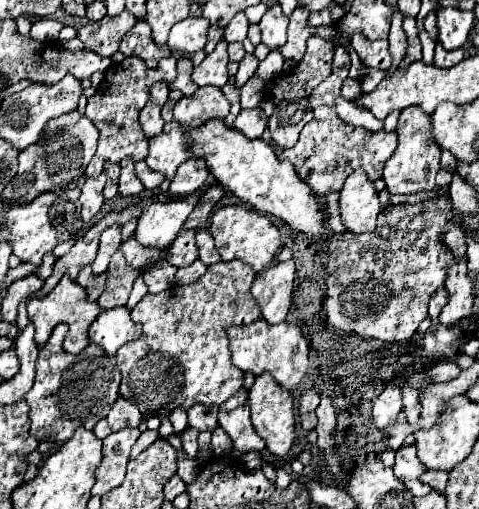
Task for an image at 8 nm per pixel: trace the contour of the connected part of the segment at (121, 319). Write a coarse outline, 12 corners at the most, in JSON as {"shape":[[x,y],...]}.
{"shape":[[127,308],[103,310],[89,338],[107,354],[141,336]]}

